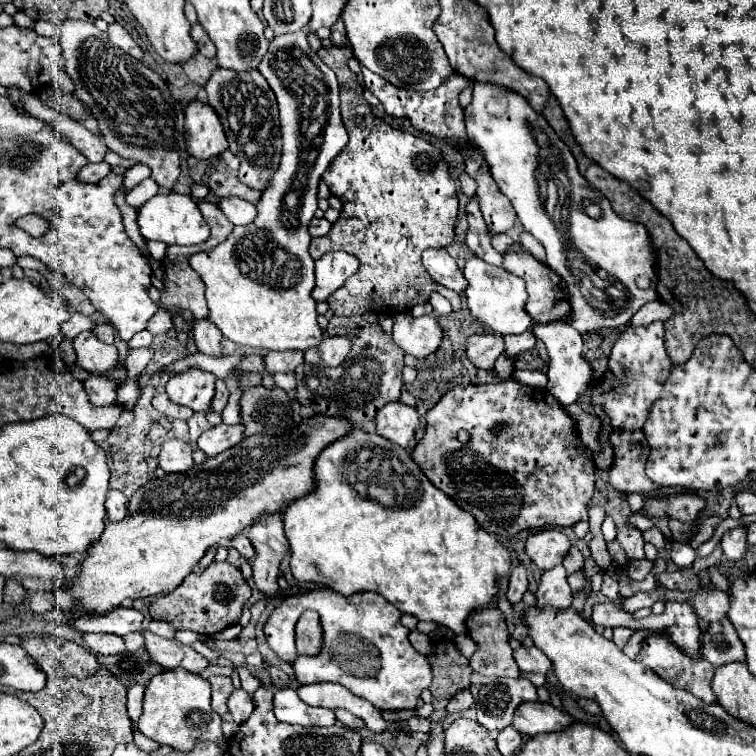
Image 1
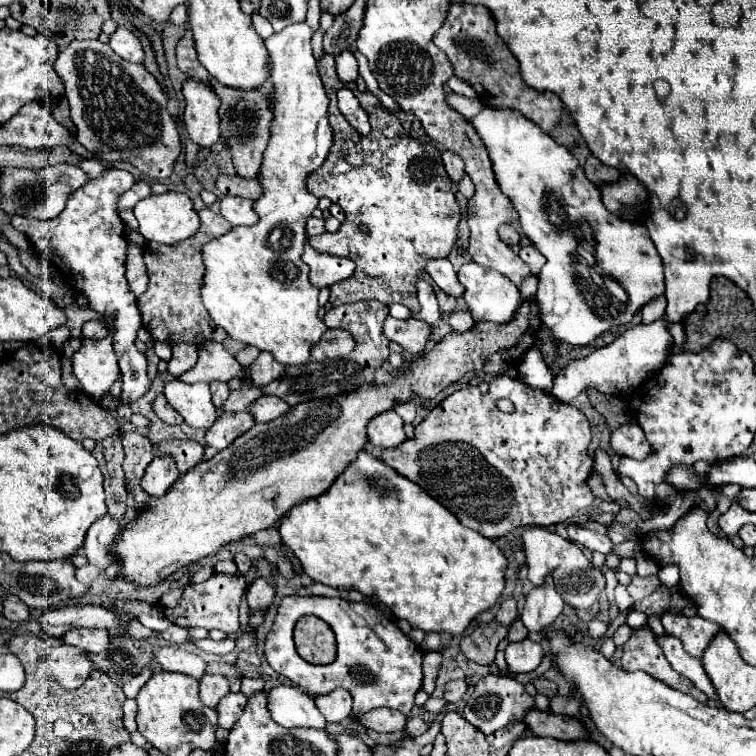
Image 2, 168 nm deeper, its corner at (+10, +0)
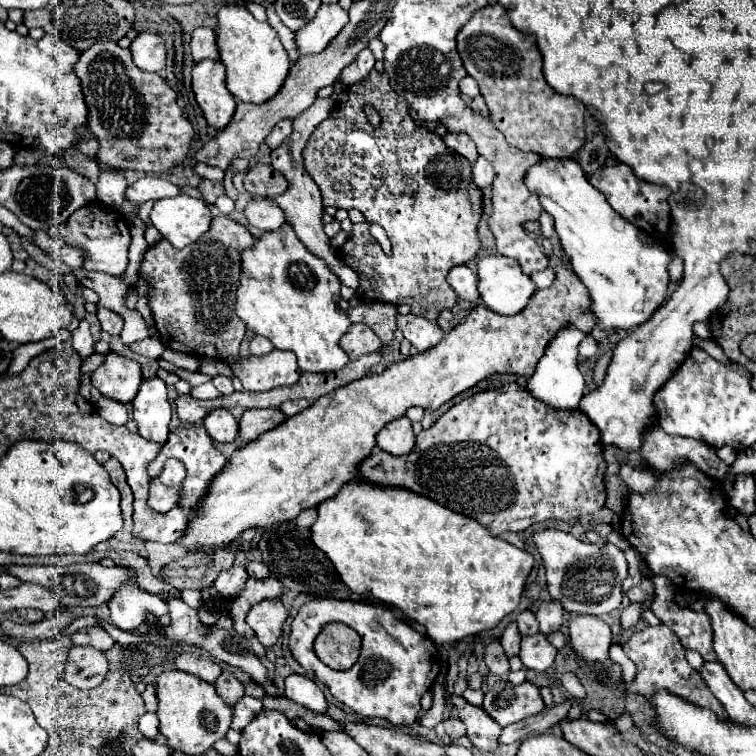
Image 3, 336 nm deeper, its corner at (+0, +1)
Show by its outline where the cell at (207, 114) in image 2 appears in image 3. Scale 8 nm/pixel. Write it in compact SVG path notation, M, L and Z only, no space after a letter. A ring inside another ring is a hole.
M198 62L192 70L192 90L208 126L212 126L214 130L224 130L228 122L232 122L236 102L226 88L226 74L222 62Z

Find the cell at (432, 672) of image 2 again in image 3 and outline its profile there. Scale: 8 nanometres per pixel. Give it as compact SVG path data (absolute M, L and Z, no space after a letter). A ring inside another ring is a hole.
M456 696L456 700L452 704L456 706L458 716L466 726L466 738L470 740L470 744L484 752L496 750L502 728L496 726L496 722L492 722L492 718L486 718L486 714L482 710L464 702L460 696Z

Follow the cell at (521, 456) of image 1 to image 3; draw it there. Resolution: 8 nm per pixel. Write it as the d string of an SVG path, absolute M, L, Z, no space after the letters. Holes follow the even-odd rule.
M516 382L512 384L504 384L500 388L494 390L484 390L484 392L476 392L468 398L464 398L460 404L454 404L448 412L444 412L436 424L428 430L422 430L418 434L416 446L410 454L406 456L392 456L386 454L384 450L376 448L362 464L360 464L360 478L368 480L368 482L376 482L382 486L404 486L408 490L414 490L416 494L428 496L432 500L436 500L438 504L460 512L468 518L474 518L476 522L480 522L484 528L490 530L492 536L500 536L500 532L508 532L508 530L526 530L528 526L536 524L536 522L544 522L544 520L576 520L580 516L586 514L596 514L600 508L604 508L606 502L606 490L604 490L604 472L606 472L606 460L602 456L602 440L600 440L600 430L590 422L590 418L580 412L580 410L556 410L548 404L544 404L542 400L534 398L526 388L518 386Z

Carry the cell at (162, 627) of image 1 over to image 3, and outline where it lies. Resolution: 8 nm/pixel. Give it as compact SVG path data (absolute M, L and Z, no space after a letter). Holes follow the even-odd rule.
M130 580L122 582L122 586L114 592L114 596L108 602L108 608L112 622L120 630L138 628L148 614L156 618L168 614L168 606L164 600L160 600L156 594L138 590L136 584Z

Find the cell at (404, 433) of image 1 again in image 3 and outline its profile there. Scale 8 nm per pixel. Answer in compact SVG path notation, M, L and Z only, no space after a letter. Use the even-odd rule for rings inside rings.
M402 416L398 420L388 422L380 434L376 434L376 442L382 450L390 454L408 454L414 448L414 432L412 432L412 422Z

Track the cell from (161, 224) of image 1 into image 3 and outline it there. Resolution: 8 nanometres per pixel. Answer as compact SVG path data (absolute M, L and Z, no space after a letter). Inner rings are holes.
M178 194L154 202L150 220L174 248L184 248L210 228L212 214L204 200Z

